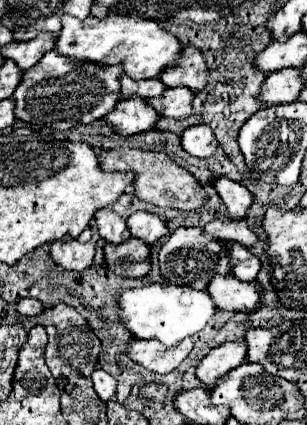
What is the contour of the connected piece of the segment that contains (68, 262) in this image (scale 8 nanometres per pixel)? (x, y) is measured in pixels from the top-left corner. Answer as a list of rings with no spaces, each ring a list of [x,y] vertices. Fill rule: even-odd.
[[[64,236],[50,246],[52,260],[66,268],[66,270],[86,270],[94,260],[94,244],[92,242],[78,242],[72,236]]]

